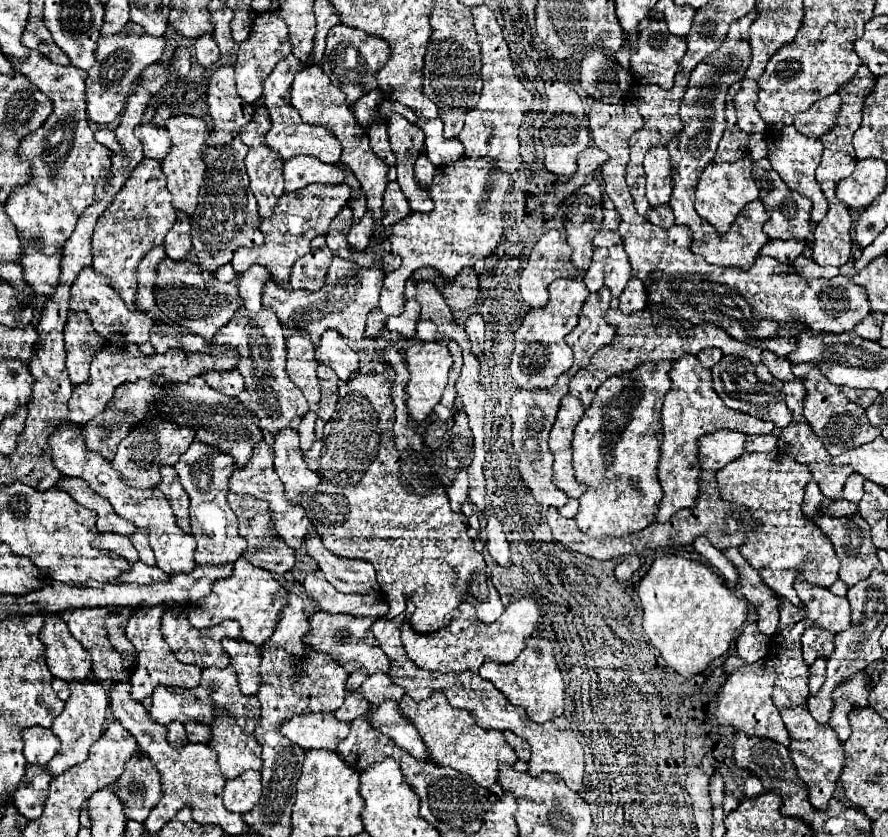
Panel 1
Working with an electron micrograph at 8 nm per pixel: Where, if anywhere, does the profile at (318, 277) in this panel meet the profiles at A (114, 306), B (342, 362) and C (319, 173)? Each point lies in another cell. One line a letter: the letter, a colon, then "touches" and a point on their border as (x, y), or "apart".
A: apart
B: apart
C: apart

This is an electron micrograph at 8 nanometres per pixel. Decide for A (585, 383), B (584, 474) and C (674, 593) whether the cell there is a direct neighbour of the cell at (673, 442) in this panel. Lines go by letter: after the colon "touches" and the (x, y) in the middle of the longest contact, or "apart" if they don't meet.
A: touches (684, 356)
B: touches (662, 441)
C: apart

